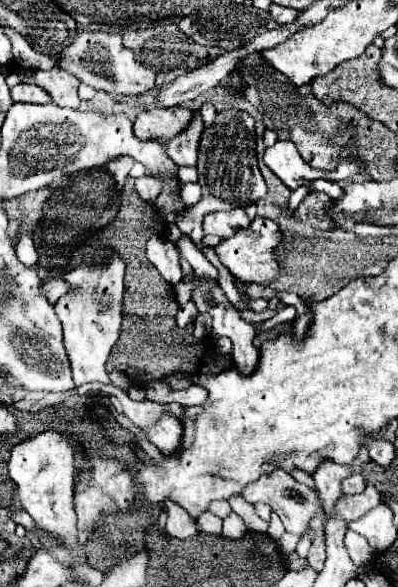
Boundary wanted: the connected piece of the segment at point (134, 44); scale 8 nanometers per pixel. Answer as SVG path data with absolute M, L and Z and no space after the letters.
M173 23L173 25L157 25L151 29L135 29L135 31L125 31L123 33L123 45L129 47L135 53L135 59L143 65L147 65L149 69L153 69L155 73L169 73L175 69L195 69L201 65L207 65L213 57L225 55L227 49L221 47L203 47L199 43L195 43L193 39L187 39L187 35L183 35L183 31Z

